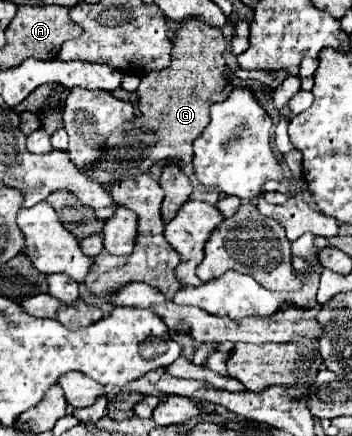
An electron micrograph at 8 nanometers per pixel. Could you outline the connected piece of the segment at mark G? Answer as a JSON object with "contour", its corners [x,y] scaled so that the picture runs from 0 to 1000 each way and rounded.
{"contour":[[[526,46],[503,69],[486,115],[486,156],[469,165],[423,165],[401,179],[389,202],[395,266],[338,294],[304,317],[298,358],[270,385],[247,385],[253,408],[281,422],[344,404],[389,404],[418,394],[446,367],[503,362],[520,376],[543,376],[548,321],[594,284],[594,239],[639,229],[662,206],[662,193],[634,170],[634,119],[645,92],[628,69],[571,55],[571,46]]]}

